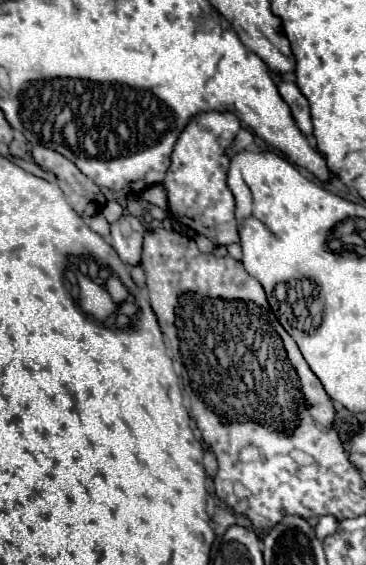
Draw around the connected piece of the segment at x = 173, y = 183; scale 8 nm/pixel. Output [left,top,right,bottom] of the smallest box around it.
[163,110,239,246]

